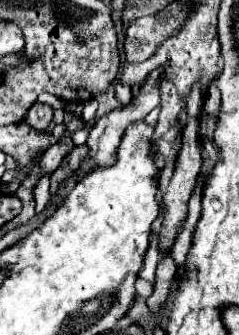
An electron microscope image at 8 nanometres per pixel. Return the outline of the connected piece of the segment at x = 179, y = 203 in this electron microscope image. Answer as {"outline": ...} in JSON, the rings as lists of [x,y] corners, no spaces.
{"outline":[[[199,89],[191,91],[191,101],[187,101],[187,125],[183,131],[183,147],[179,151],[179,163],[175,165],[171,183],[169,183],[169,193],[163,197],[165,203],[165,217],[163,217],[163,225],[161,225],[161,253],[163,251],[171,251],[173,241],[177,239],[177,233],[183,229],[183,221],[187,217],[187,201],[193,193],[193,187],[197,183],[199,177],[199,169],[201,169],[201,153],[199,153],[199,125],[197,125],[197,115],[201,111],[201,93]]]}

